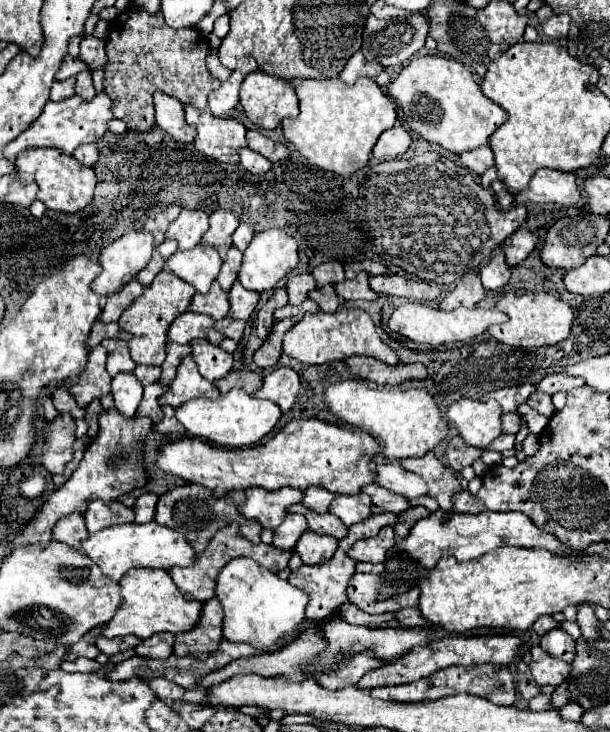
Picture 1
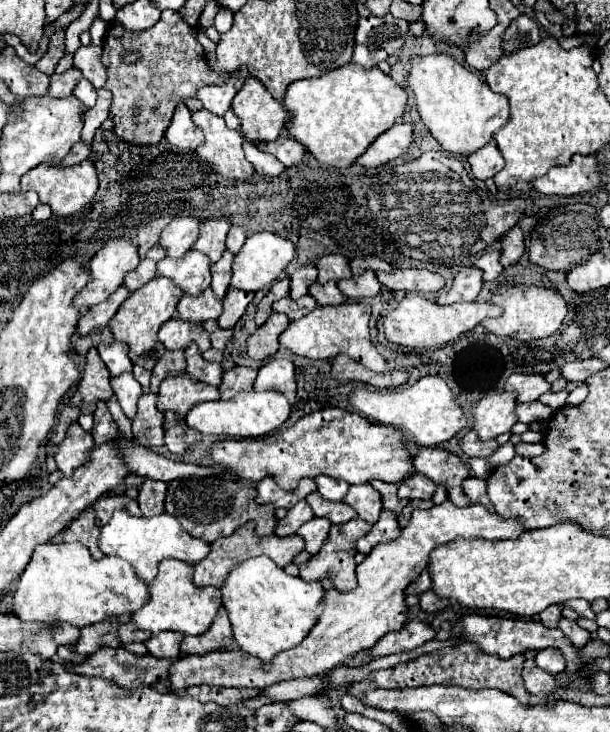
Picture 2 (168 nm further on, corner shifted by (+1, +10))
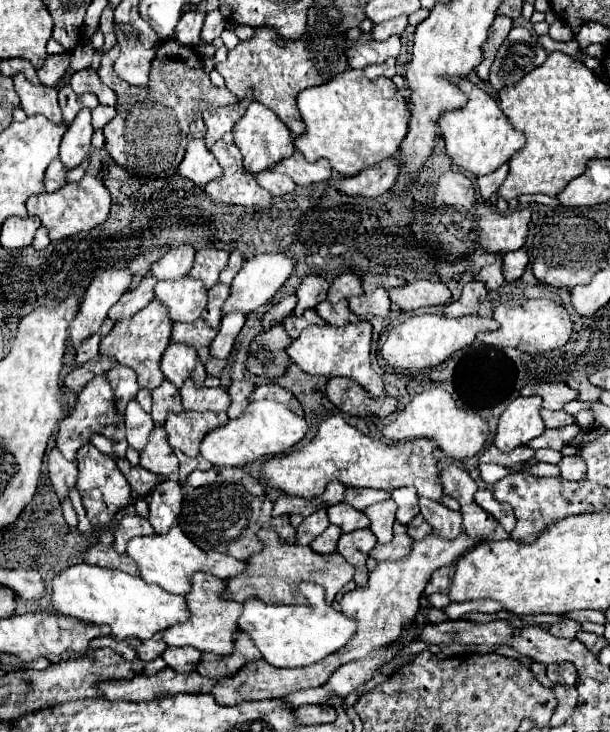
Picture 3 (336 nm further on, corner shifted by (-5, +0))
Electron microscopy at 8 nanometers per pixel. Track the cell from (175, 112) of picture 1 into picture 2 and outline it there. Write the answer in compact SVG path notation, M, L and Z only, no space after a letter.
M179 104L177 106L177 112L175 112L173 120L171 120L171 126L167 128L165 138L173 146L183 148L183 150L189 150L189 152L195 152L205 142L203 136L201 136L201 132L193 124L191 112L189 112L189 108L185 104Z

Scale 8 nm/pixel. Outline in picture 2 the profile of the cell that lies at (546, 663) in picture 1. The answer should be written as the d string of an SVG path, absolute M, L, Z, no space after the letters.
M547 648L547 650L539 650L535 656L535 662L539 668L547 670L549 674L561 674L565 670L565 658L561 656L561 652L557 652L555 648Z

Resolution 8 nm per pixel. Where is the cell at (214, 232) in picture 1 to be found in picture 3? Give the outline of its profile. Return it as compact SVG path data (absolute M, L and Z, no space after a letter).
M205 248L195 254L195 264L191 268L193 278L201 278L205 288L211 288L219 282L219 274L227 266L229 252L227 250L215 250L215 248Z

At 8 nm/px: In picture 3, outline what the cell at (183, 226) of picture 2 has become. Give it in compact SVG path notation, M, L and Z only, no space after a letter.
M191 244L173 246L173 248L169 248L169 252L165 256L161 256L151 266L151 274L157 280L179 280L191 270L193 256L195 256L195 248Z

